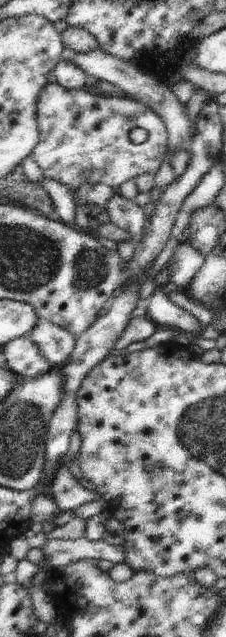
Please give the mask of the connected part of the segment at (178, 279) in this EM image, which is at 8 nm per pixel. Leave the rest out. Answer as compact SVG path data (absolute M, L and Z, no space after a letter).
M177 242L171 254L171 260L165 264L165 268L161 272L165 272L169 278L167 282L161 286L161 290L173 282L175 286L179 286L181 290L185 290L197 276L197 272L201 270L205 262L205 256L201 252L197 252L191 244L187 242Z

